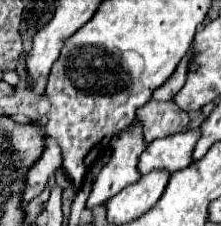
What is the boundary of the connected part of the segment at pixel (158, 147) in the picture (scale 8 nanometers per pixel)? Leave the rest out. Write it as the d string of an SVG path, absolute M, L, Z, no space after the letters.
M192 128L146 144L146 150L142 152L138 162L140 172L148 174L152 170L164 168L170 174L174 174L176 170L190 166L192 152L198 142L198 134L200 134L200 128Z

